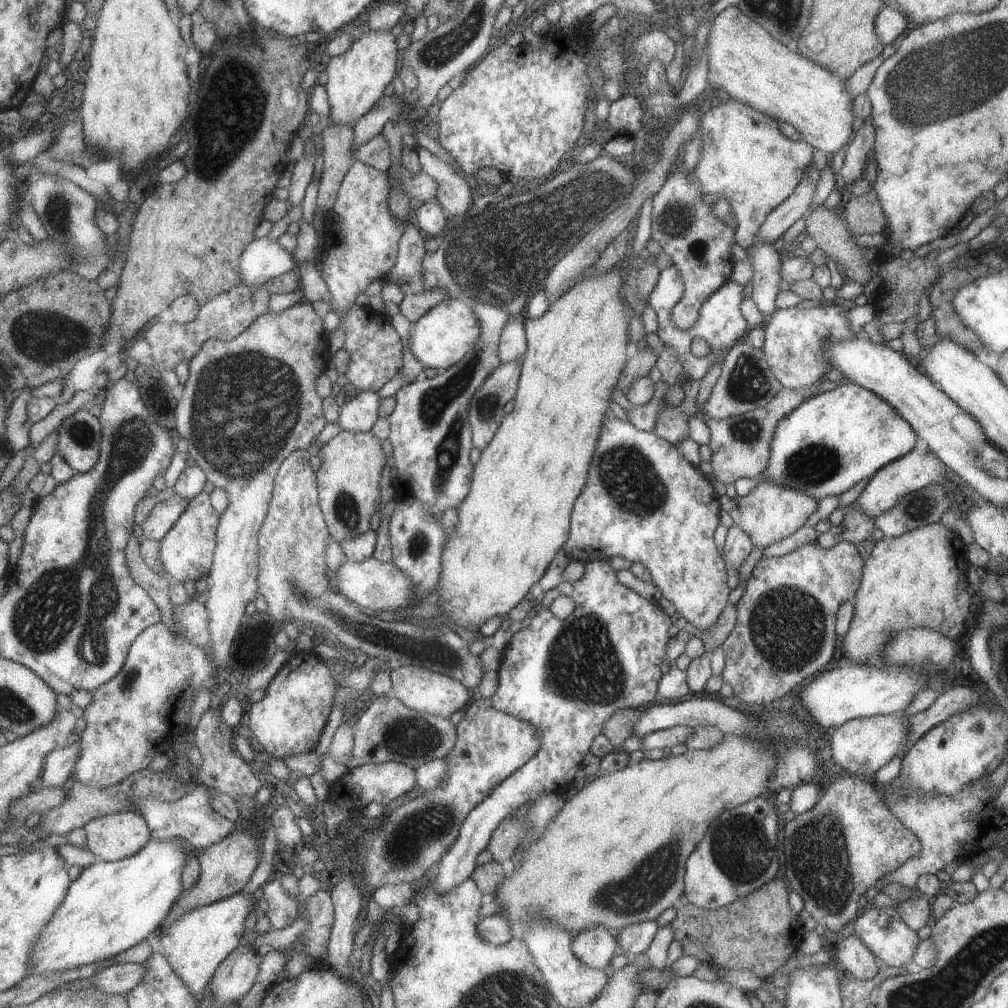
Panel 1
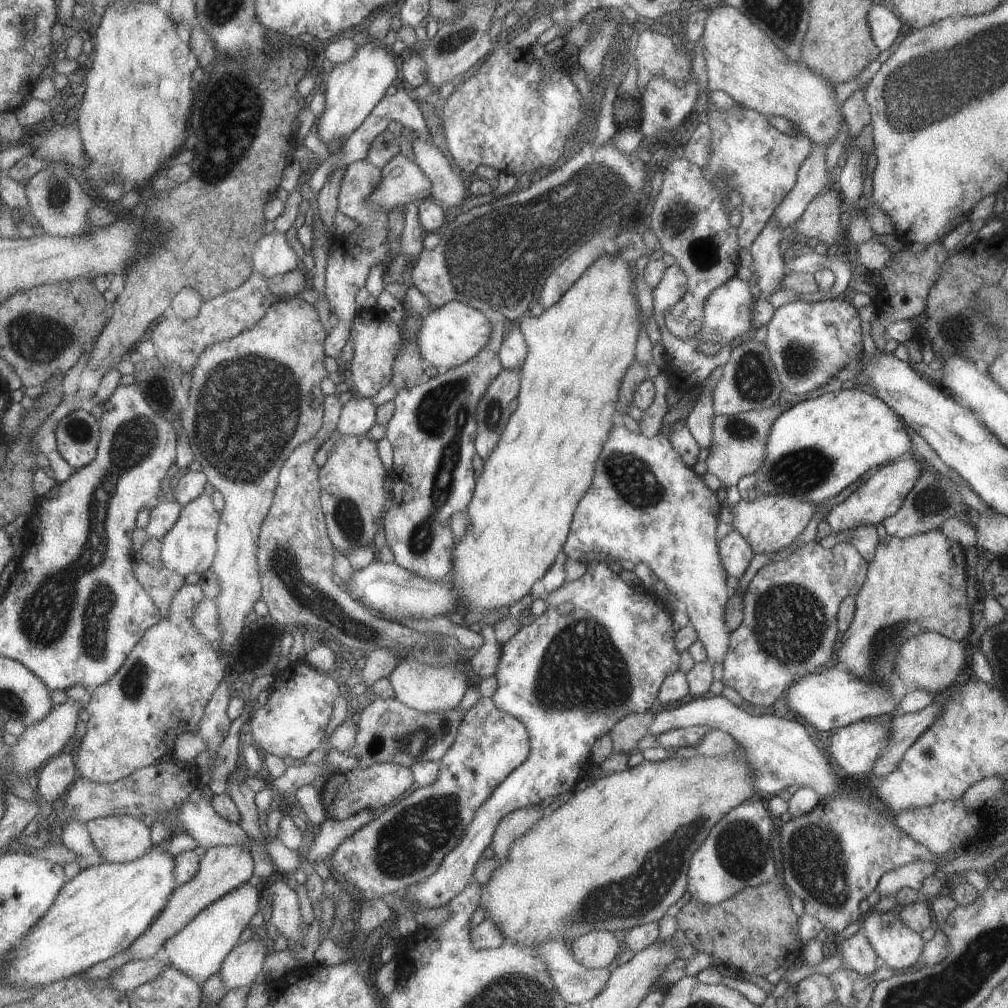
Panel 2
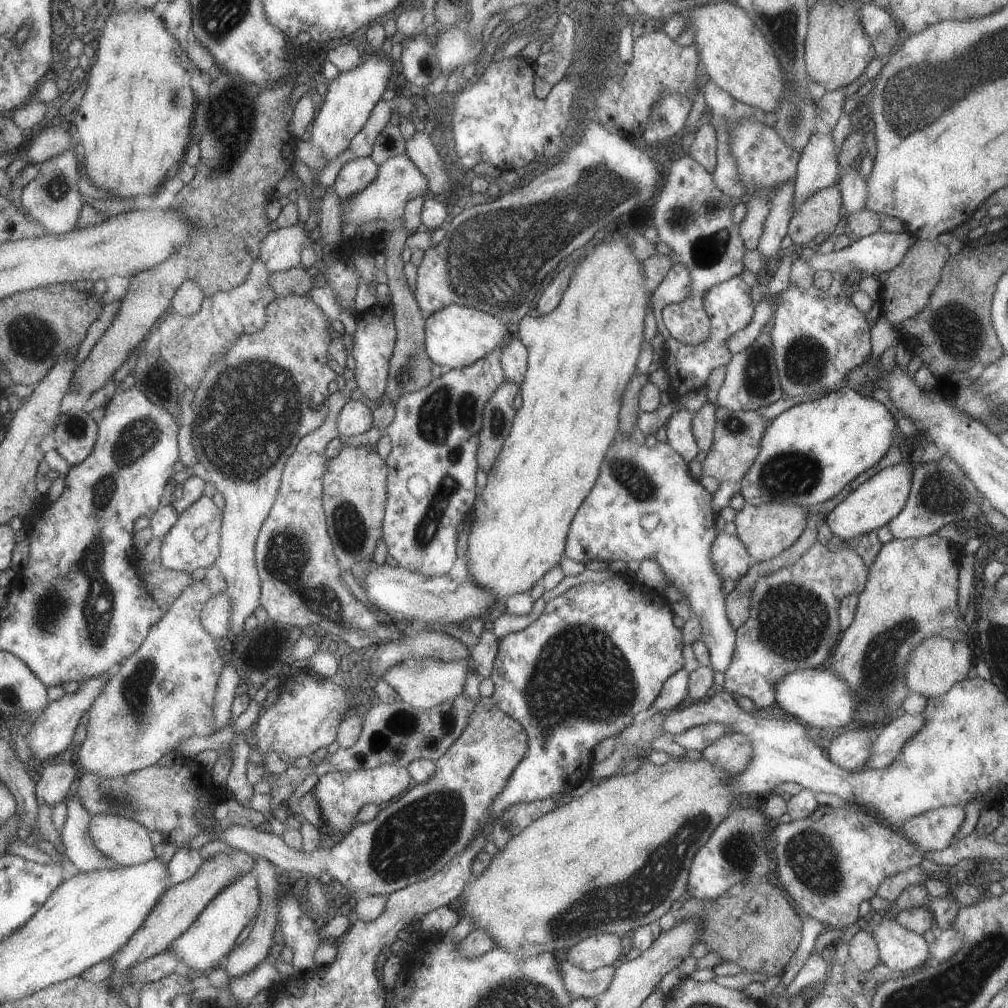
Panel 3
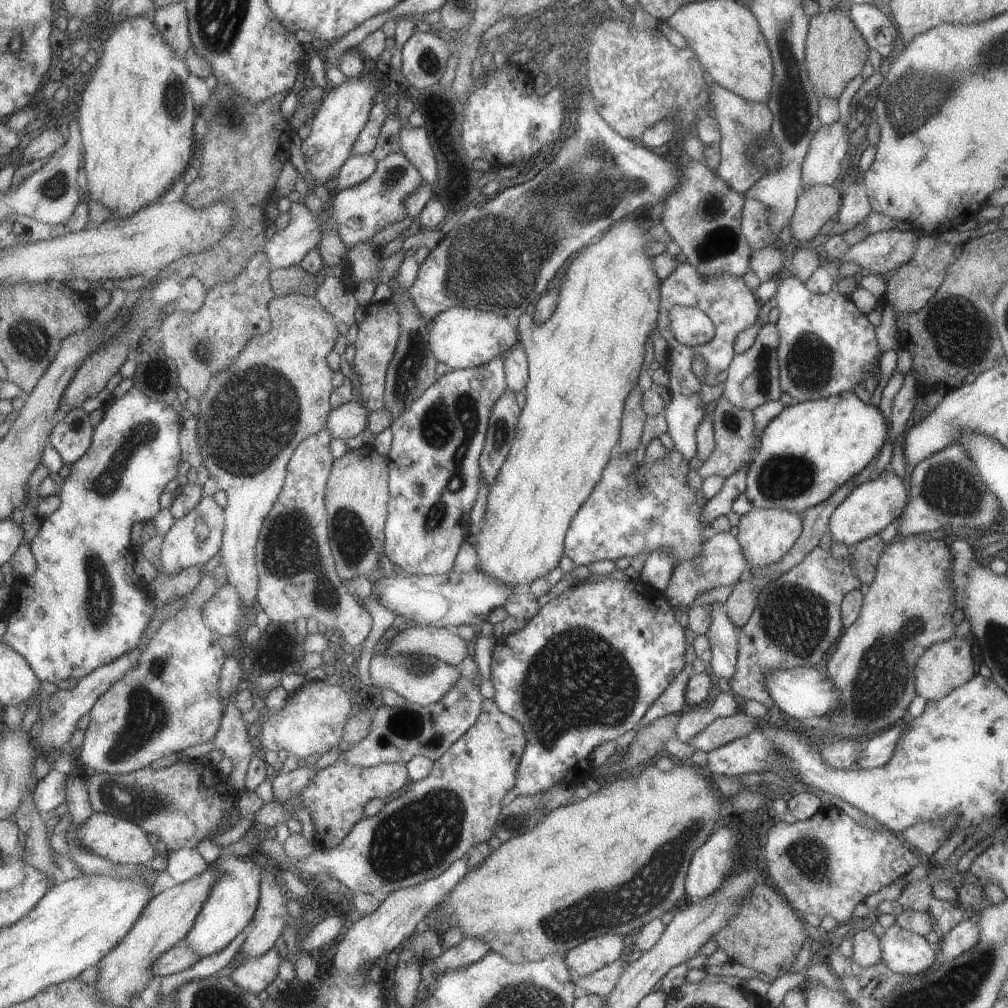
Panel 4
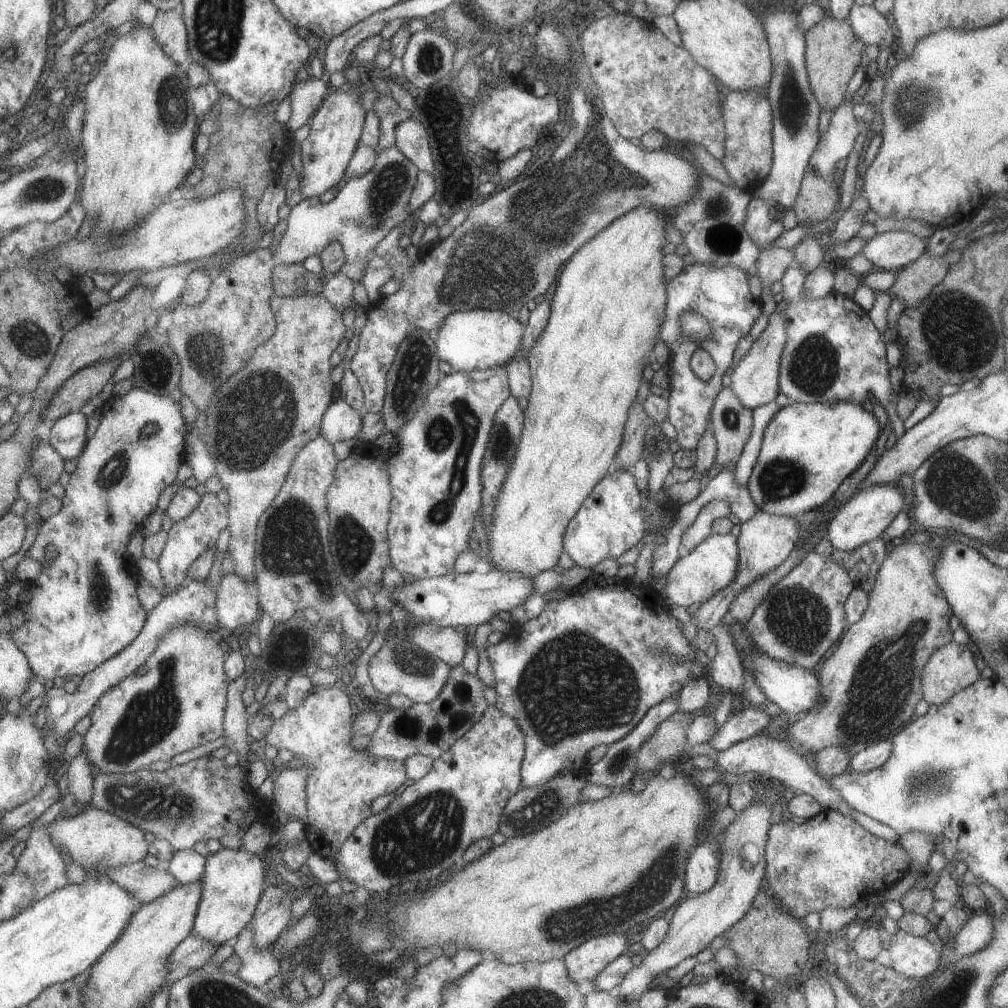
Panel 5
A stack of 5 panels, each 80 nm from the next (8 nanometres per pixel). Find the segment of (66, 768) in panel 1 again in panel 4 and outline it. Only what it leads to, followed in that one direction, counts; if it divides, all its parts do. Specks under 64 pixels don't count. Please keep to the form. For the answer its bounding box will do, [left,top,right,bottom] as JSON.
[33,769,68,816]

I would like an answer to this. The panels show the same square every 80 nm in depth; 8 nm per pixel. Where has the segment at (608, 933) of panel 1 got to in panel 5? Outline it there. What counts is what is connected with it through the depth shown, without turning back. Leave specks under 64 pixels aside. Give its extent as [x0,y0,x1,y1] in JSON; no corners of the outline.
[562,933,628,982]

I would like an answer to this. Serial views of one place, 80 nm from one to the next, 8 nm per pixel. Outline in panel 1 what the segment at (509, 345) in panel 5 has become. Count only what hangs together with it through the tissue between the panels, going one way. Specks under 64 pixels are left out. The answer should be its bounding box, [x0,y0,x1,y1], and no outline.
[410,298,480,370]

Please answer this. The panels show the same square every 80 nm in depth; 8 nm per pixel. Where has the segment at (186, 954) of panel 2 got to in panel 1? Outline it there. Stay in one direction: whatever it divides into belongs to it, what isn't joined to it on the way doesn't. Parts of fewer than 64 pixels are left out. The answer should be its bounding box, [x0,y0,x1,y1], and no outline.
[160,892,254,1002]

